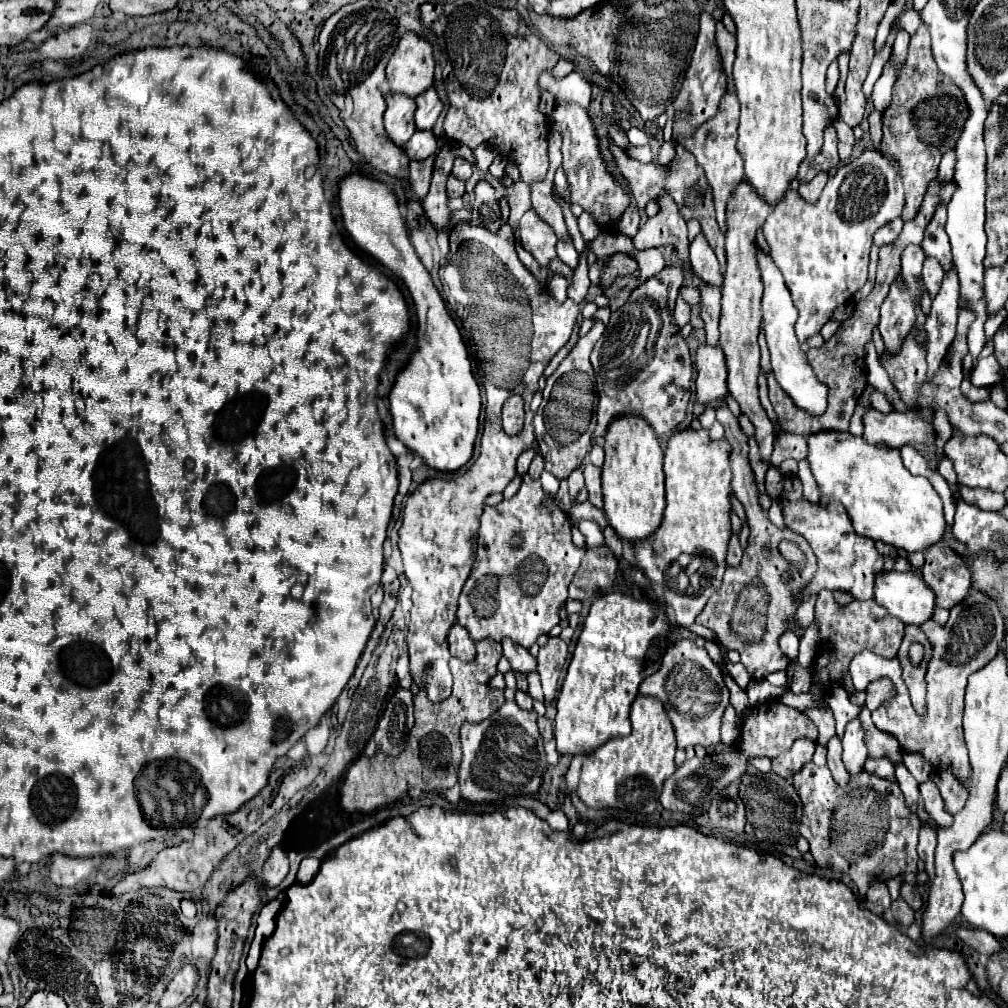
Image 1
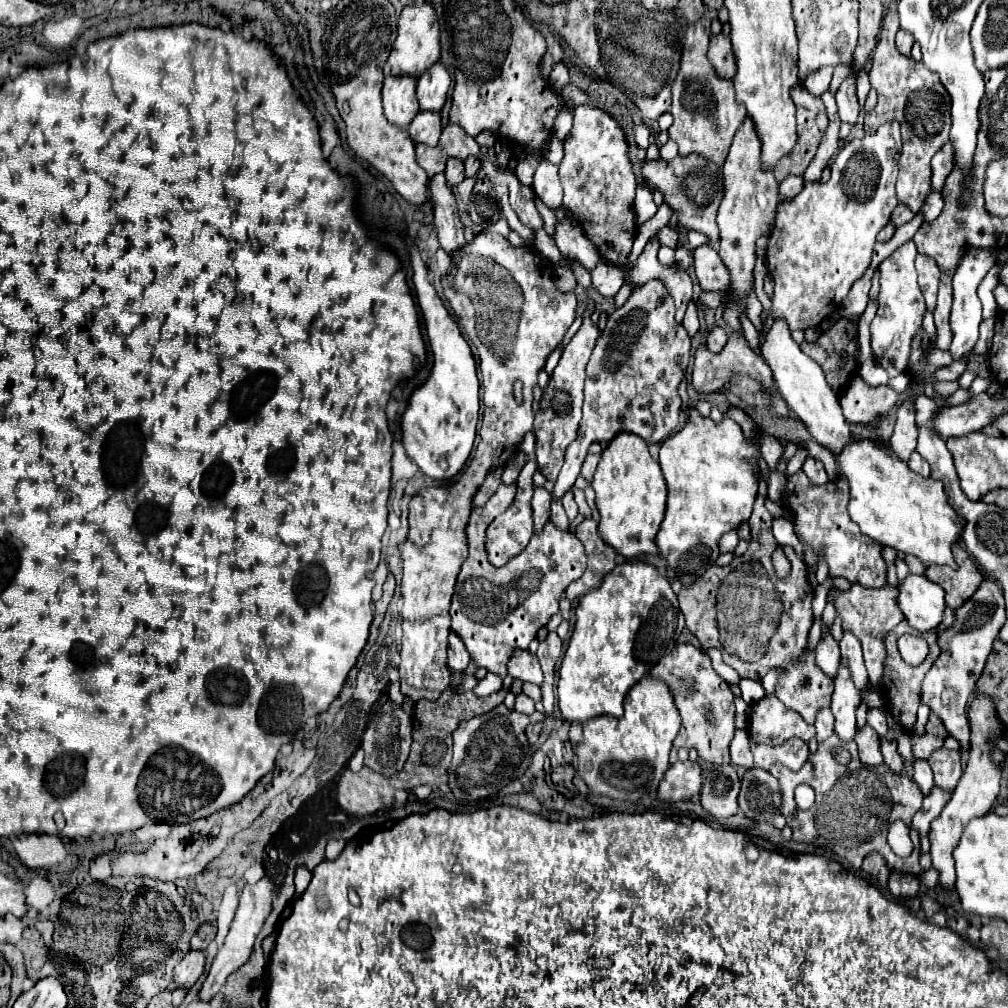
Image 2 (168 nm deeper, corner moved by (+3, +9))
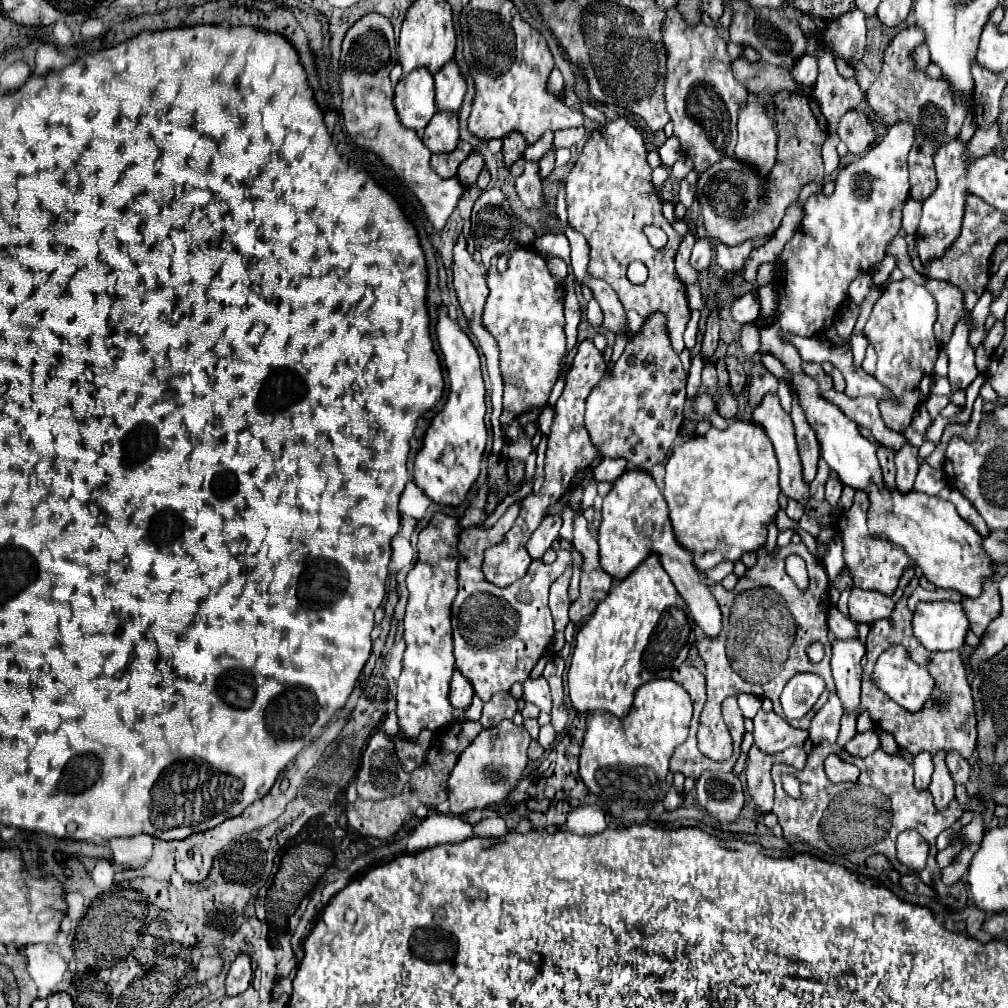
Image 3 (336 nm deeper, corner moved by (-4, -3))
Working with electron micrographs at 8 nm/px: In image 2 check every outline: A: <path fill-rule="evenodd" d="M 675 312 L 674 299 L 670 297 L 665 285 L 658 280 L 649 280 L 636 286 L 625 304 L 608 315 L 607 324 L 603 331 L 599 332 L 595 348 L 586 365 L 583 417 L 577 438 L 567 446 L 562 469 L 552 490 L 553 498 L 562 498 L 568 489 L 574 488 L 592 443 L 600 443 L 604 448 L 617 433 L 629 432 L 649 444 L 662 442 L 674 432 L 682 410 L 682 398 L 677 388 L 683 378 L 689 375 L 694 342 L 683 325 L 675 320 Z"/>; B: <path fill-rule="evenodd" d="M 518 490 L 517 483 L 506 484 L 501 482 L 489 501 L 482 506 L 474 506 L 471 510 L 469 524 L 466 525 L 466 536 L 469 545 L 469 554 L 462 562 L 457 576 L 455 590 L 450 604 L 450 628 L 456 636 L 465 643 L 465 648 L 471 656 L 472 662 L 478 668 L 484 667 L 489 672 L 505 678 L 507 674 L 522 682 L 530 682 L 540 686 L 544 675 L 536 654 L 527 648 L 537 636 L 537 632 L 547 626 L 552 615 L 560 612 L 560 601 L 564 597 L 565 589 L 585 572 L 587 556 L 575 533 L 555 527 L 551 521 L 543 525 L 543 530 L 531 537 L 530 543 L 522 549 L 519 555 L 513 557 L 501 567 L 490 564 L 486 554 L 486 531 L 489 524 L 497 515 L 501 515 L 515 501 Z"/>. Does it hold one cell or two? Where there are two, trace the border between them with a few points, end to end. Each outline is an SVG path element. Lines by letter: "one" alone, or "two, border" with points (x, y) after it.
A: one
B: two, border (526, 649), (518, 647), (511, 654), (506, 665), (508, 673)

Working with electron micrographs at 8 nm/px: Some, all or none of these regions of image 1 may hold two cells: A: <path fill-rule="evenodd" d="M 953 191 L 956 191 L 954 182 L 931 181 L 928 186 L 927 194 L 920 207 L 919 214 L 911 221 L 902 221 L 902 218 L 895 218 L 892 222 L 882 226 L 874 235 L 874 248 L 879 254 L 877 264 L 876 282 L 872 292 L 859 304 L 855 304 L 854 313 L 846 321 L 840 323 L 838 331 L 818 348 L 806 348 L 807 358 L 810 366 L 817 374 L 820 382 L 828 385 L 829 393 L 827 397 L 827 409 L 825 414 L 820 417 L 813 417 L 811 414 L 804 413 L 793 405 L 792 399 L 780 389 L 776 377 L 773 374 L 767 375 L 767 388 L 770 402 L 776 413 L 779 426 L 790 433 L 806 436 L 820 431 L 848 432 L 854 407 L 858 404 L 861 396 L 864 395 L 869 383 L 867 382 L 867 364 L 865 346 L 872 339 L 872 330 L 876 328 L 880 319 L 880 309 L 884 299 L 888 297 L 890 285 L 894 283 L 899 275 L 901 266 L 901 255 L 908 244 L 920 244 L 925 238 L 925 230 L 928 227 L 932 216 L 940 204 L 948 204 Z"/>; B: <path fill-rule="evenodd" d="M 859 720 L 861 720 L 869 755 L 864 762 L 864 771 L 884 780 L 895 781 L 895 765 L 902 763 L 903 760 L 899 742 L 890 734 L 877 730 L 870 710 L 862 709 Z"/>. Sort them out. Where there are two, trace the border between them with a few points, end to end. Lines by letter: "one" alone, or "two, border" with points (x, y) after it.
A: two, border (905, 223), (894, 241), (876, 248)
B: two, border (869, 756), (878, 757), (883, 754), (894, 765)

